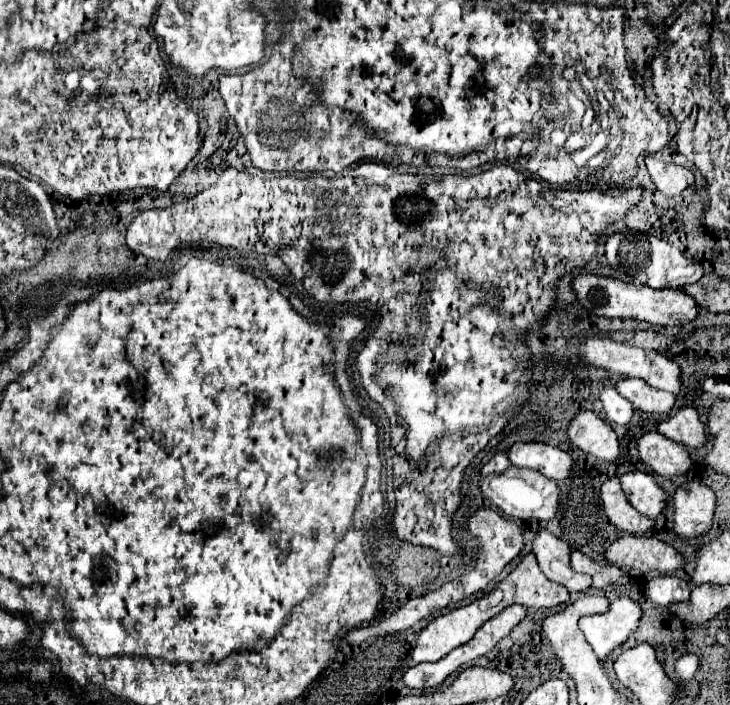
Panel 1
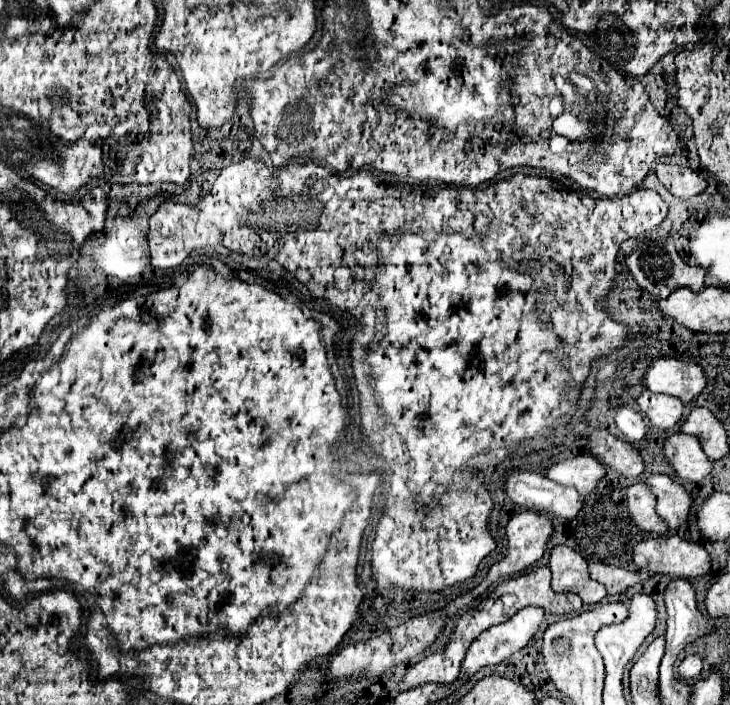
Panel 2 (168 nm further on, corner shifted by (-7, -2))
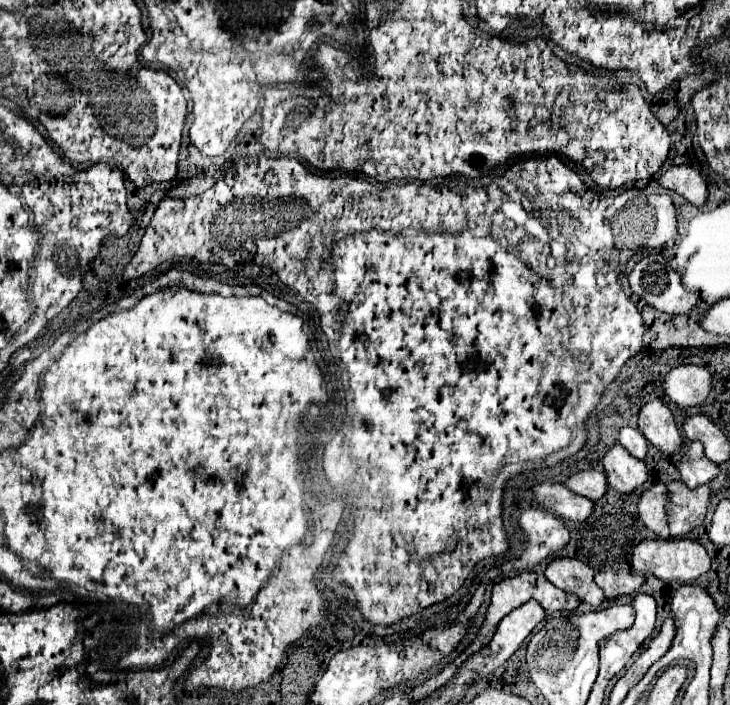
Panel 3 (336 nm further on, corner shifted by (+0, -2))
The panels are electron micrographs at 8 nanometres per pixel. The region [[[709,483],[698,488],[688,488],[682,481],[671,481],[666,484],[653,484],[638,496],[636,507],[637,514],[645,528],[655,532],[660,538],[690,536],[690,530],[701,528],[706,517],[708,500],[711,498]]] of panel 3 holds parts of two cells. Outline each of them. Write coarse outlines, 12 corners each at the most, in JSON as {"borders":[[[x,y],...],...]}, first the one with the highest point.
{"borders":[[[709,483],[665,484],[671,537],[701,528],[711,498]],[[653,484],[638,496],[637,514],[645,528],[671,538],[667,488]]]}

